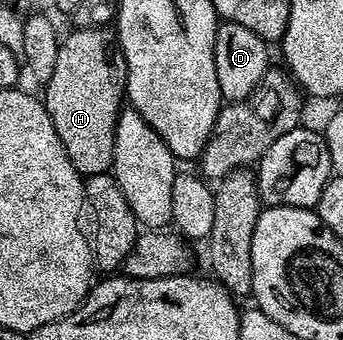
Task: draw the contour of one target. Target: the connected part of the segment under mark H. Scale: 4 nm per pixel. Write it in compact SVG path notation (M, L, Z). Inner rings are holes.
M74 28L73 33L60 40L58 47L57 59L55 59L55 69L53 75L45 85L45 91L48 91L47 99L45 98L45 106L49 117L53 121L53 129L57 129L57 137L61 137L61 145L65 145L65 153L69 153L69 161L73 161L73 169L77 169L80 175L90 177L93 175L106 175L115 166L113 161L113 153L115 152L115 126L119 120L119 112L125 103L127 69L126 64L114 59L110 55L111 47L113 51L113 39L107 35L104 28Z

